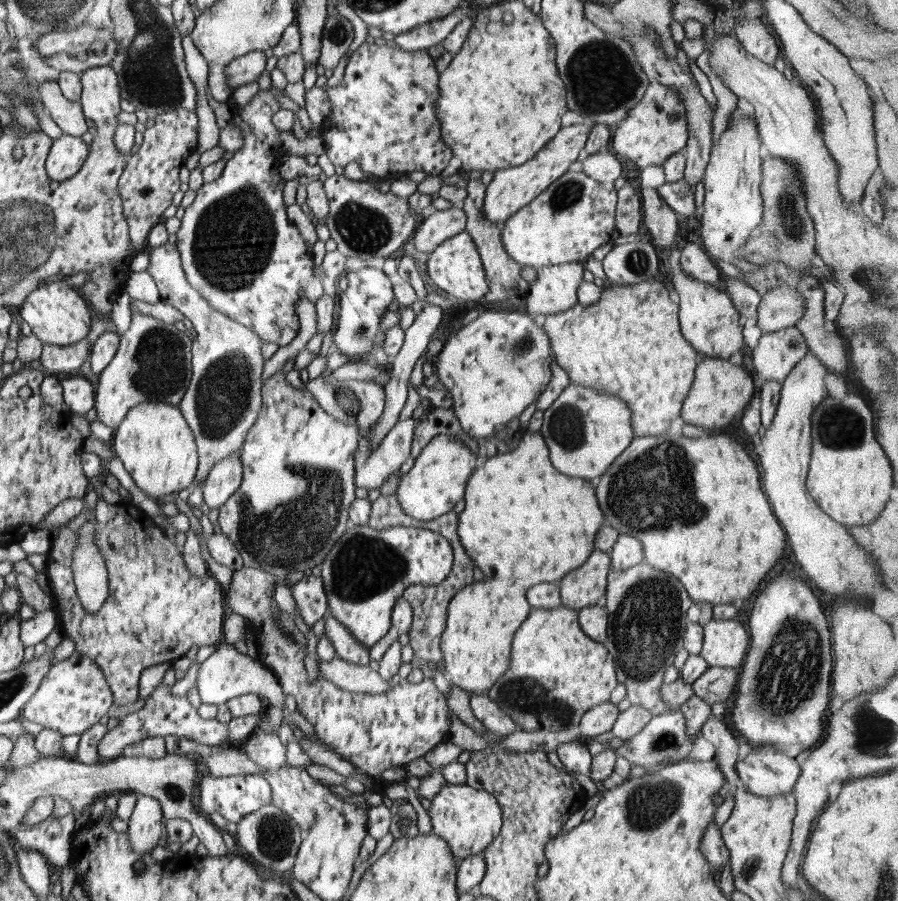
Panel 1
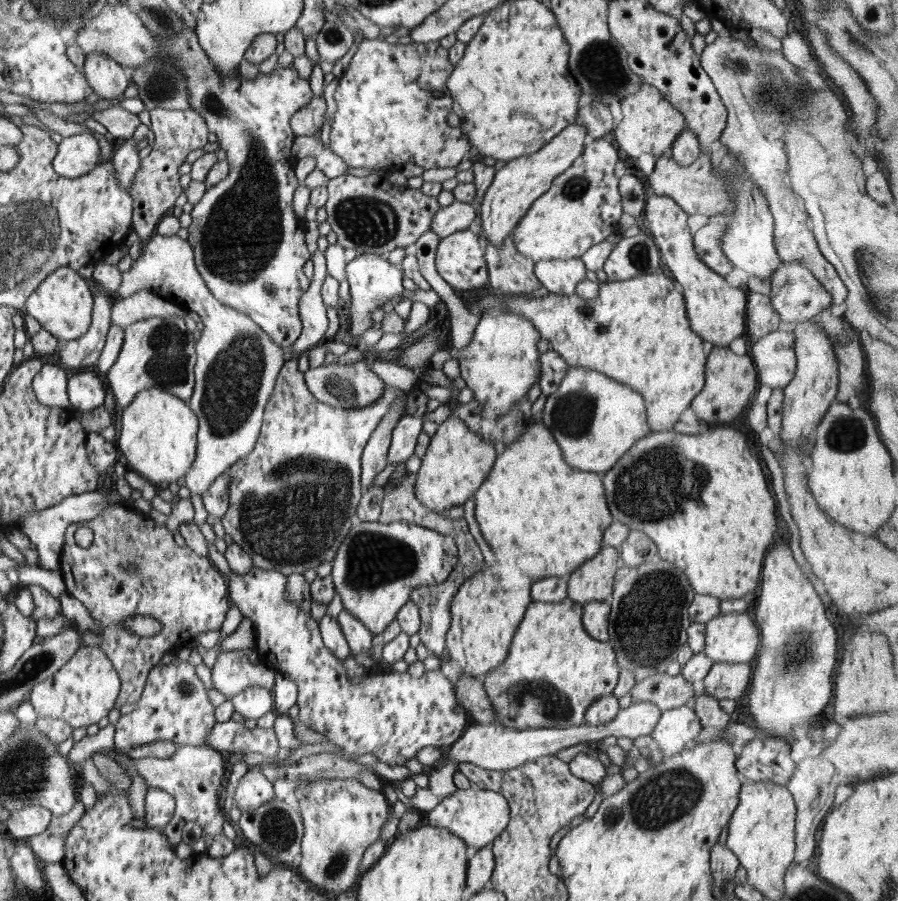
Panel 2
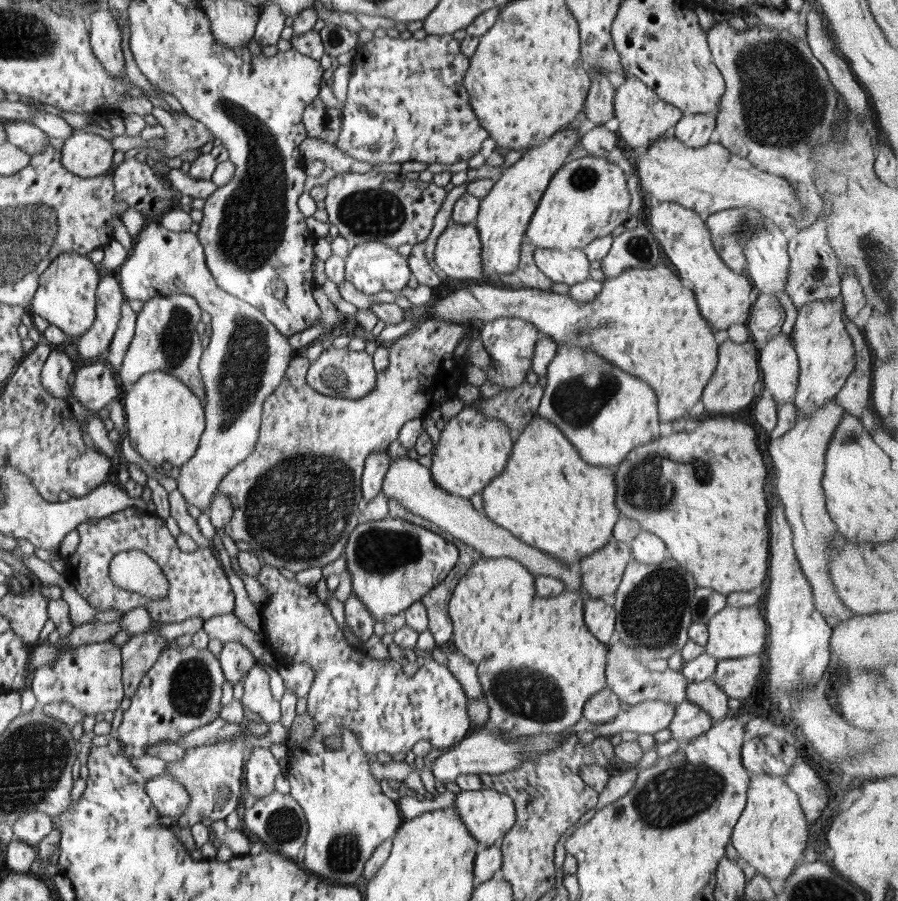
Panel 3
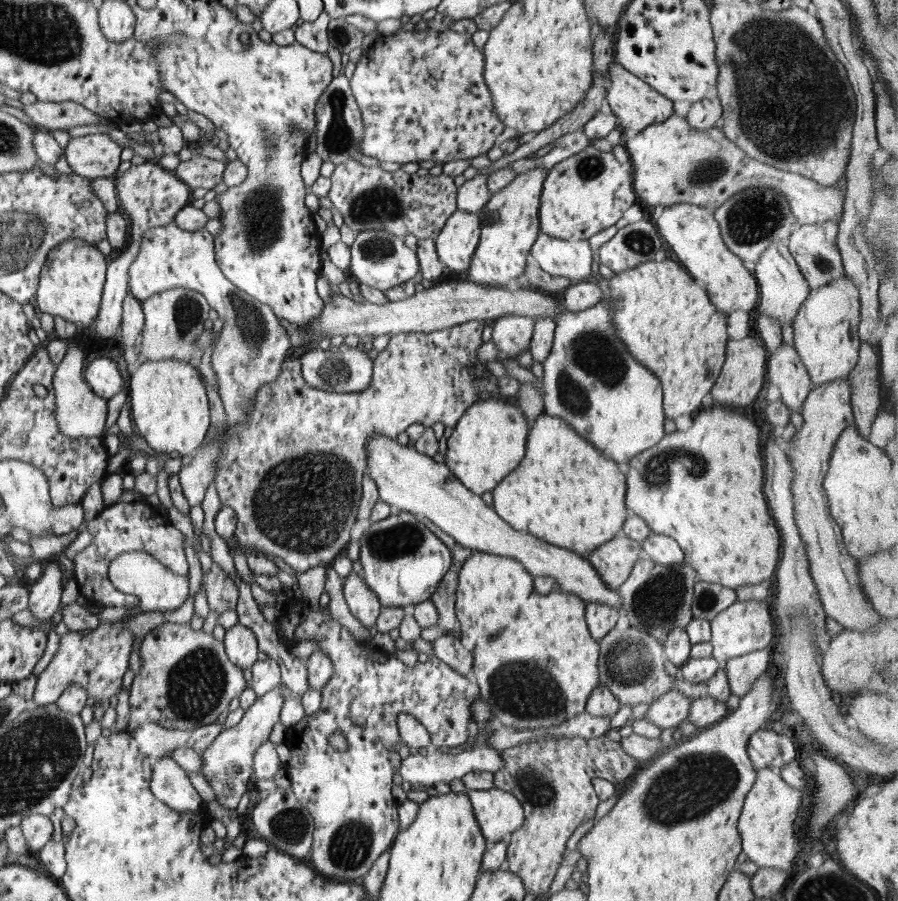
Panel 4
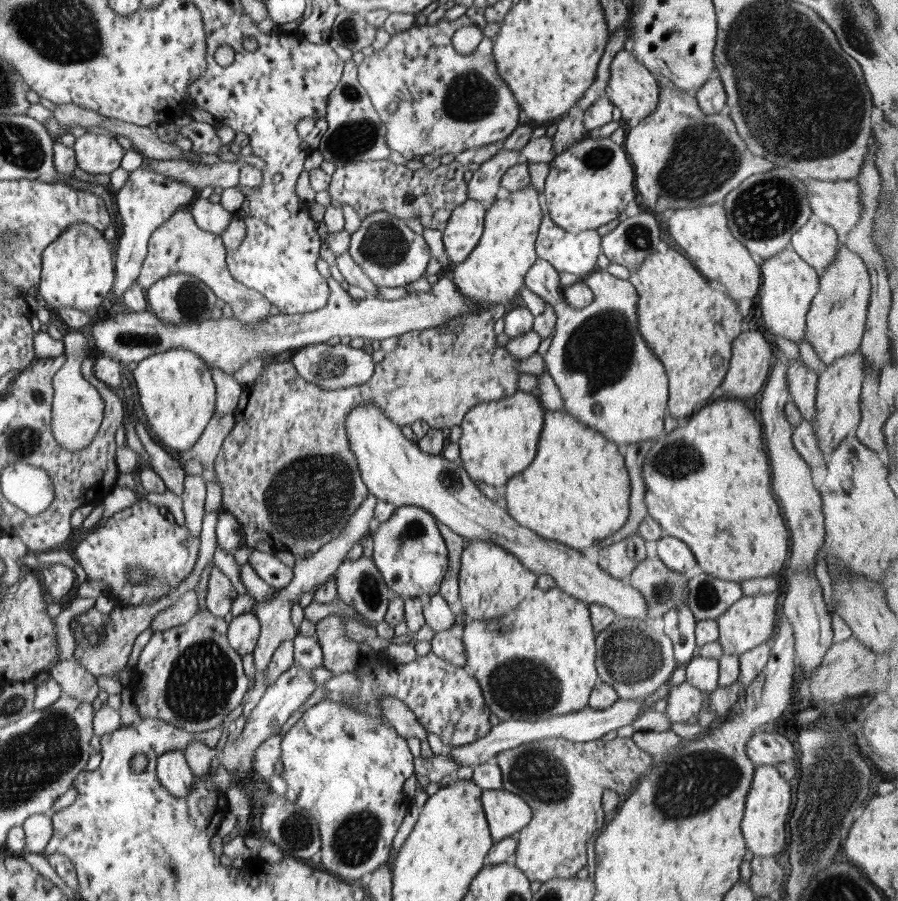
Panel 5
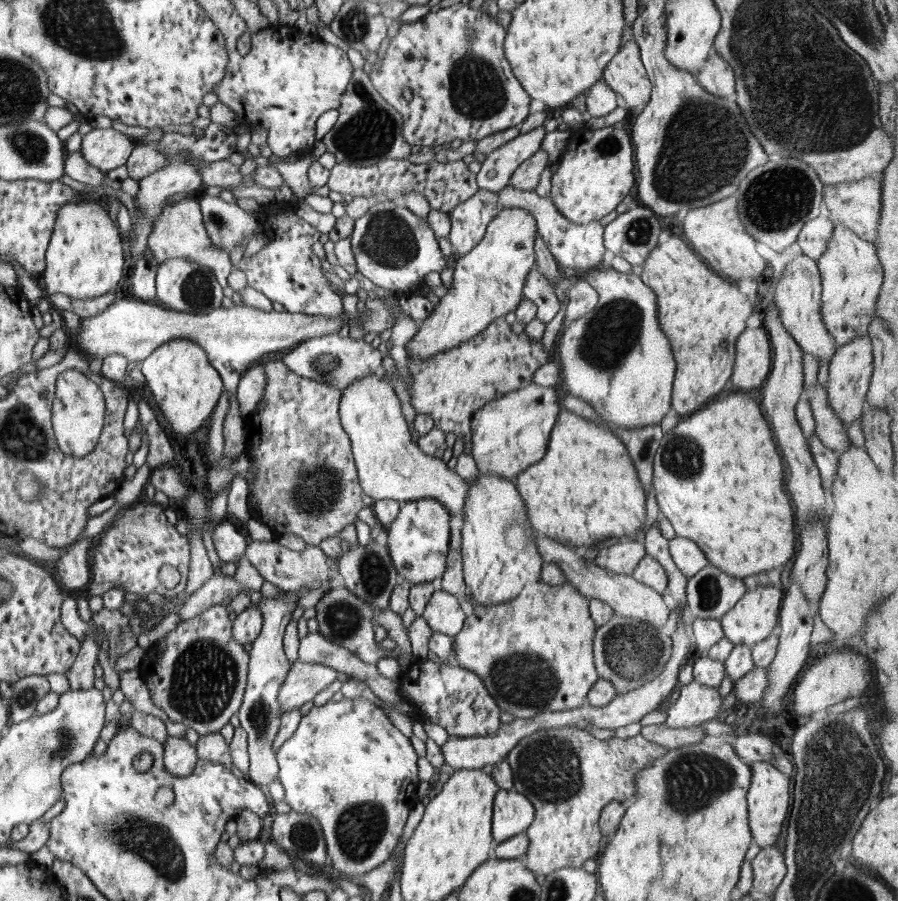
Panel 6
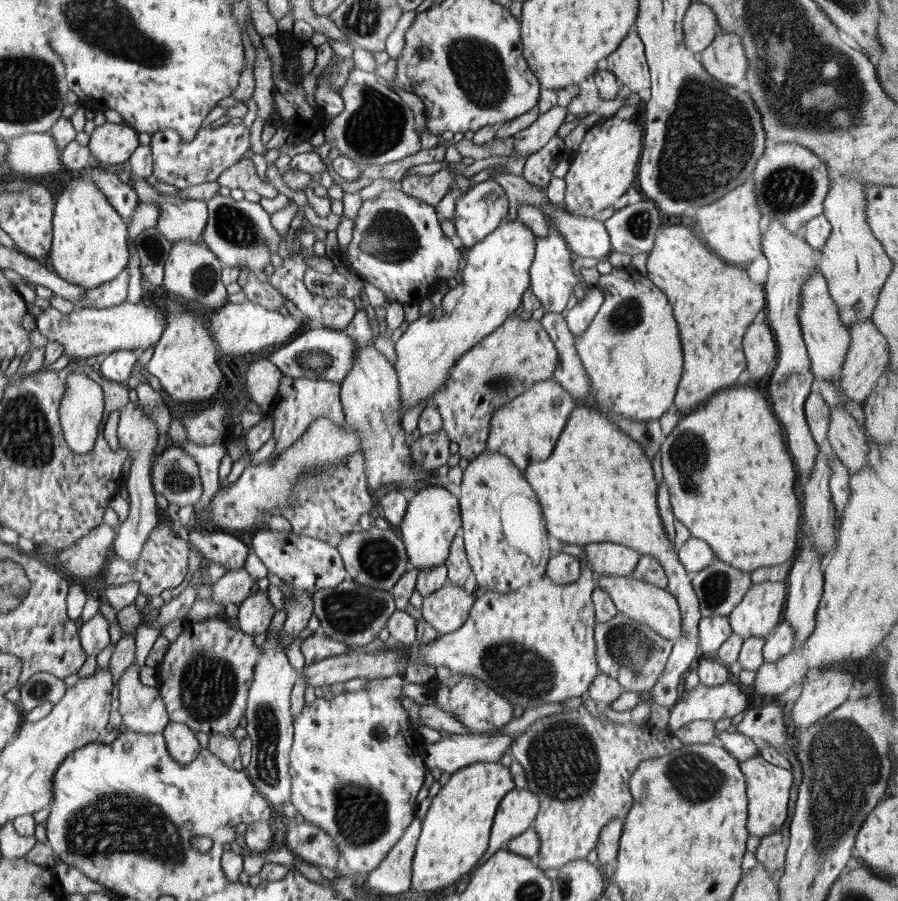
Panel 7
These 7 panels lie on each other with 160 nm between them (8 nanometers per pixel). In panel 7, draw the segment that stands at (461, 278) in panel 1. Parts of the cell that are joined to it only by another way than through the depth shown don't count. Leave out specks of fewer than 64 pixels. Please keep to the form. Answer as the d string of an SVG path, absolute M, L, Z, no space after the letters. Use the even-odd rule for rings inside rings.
M488 179L457 200L453 221L463 246L470 248L494 232L507 214L506 192L494 179Z

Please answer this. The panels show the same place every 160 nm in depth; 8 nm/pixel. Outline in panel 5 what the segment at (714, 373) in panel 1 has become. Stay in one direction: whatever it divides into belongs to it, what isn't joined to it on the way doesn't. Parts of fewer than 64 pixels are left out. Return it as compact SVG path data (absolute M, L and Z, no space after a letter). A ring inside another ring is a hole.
M758 330L741 332L732 343L727 376L722 381L724 396L746 400L756 394L768 378L772 348Z

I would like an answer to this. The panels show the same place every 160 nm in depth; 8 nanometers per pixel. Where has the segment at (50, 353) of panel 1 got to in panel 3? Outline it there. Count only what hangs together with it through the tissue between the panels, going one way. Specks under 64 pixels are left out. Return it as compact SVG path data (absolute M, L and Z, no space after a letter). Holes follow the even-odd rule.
M115 272L100 280L96 293L95 321L77 343L81 358L90 360L109 351L125 300Z

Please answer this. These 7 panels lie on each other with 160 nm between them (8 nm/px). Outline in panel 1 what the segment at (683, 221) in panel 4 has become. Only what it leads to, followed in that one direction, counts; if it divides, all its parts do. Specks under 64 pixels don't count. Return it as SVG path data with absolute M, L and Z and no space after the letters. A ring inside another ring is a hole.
M642 189L641 202L648 238L660 248L670 248L678 234L678 217L656 189ZM676 254L670 257L672 264L670 274L672 274L672 284L680 297L679 323L683 337L704 356L729 360L734 352L744 346L742 316L726 292L716 289L710 283L686 276L676 259Z

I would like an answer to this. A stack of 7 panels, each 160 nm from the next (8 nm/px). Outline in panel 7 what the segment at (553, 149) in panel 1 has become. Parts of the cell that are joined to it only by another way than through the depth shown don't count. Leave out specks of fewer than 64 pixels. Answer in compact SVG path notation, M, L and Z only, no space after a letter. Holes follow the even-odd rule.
M503 219L500 226L468 250L466 266L458 275L458 285L443 296L442 303L436 305L426 317L411 322L405 333L395 342L396 369L399 393L402 400L402 412L432 398L433 394L447 382L449 372L456 361L462 358L473 346L485 336L493 333L512 312L520 306L523 296L530 286L529 271L535 260L535 234L519 219Z

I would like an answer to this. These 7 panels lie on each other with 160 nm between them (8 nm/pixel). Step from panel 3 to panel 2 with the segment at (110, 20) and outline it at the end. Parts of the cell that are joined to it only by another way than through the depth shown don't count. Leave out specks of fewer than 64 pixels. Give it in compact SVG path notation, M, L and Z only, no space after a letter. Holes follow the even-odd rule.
M87 54L83 70L93 92L103 98L102 106L116 104L123 98L123 92L131 82L127 69L107 54Z

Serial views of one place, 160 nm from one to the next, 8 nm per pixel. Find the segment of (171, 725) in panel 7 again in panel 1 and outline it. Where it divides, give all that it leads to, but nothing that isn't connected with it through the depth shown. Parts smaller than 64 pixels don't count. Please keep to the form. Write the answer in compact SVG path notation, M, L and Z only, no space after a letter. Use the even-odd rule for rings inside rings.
M138 794L136 806L128 820L129 827L126 831L134 852L152 852L164 833L163 820L165 816L161 802L154 797Z

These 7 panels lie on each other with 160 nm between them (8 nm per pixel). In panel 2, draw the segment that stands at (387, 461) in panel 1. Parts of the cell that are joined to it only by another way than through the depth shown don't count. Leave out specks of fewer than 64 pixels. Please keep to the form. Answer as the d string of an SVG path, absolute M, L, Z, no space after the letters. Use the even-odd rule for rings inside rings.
M404 415L393 428L388 462L401 463L414 455L418 435L423 431L424 419Z

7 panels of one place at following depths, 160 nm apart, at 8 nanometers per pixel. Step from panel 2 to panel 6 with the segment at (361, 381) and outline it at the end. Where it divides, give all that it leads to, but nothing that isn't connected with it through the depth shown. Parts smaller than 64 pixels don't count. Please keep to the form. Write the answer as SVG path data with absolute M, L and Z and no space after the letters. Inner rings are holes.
M332 332L301 342L290 349L289 354L286 354L282 361L298 376L311 378L320 384L343 391L367 374L379 374L382 370L383 357L383 349L374 348L372 343L364 339L354 339L350 335L343 337L337 332Z

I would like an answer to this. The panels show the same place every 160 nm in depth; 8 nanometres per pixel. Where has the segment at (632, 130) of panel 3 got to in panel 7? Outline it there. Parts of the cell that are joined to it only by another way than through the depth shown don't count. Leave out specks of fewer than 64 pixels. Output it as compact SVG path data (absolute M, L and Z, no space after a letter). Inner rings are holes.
M635 27L622 39L620 46L608 55L607 69L614 73L624 86L641 97L651 99L651 74L645 57L645 46Z

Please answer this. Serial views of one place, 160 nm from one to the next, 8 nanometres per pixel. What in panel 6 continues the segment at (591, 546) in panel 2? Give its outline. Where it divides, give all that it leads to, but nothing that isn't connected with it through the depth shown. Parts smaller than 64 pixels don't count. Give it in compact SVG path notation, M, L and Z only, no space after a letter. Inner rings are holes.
M561 410L542 460L523 470L514 480L526 503L532 529L537 534L575 549L590 547L609 538L625 541L635 536L646 522L647 496L622 442L618 433L605 425Z

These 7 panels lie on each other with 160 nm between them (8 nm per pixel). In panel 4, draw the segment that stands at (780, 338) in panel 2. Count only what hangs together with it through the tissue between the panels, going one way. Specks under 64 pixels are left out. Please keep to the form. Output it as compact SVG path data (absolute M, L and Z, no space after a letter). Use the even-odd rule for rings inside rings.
M783 344L770 353L768 378L780 388L780 400L791 412L800 412L813 382L797 350Z

